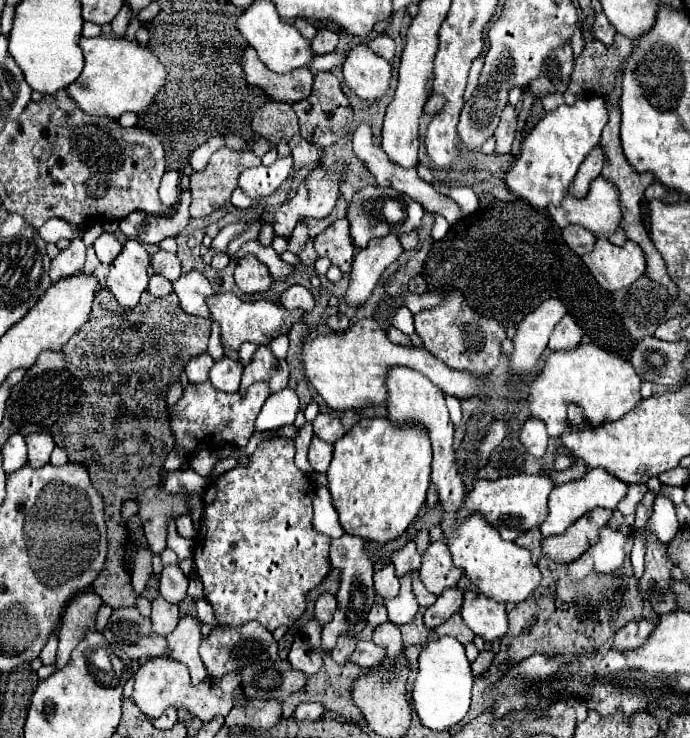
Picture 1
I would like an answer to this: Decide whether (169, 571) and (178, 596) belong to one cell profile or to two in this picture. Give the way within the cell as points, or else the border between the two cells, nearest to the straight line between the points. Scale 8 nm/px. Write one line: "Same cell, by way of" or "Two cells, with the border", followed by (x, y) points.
Same cell, by way of (180, 588)

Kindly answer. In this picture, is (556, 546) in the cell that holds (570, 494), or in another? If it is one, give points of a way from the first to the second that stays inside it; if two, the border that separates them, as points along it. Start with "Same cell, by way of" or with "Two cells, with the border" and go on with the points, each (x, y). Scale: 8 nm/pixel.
Two cells, with the border (543, 539), (564, 534), (574, 522), (580, 521), (580, 518), (583, 518), (596, 508), (607, 509)

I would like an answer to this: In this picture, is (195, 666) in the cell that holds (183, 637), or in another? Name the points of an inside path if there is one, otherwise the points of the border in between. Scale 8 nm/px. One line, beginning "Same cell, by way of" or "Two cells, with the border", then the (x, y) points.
Same cell, by way of (188, 652)

